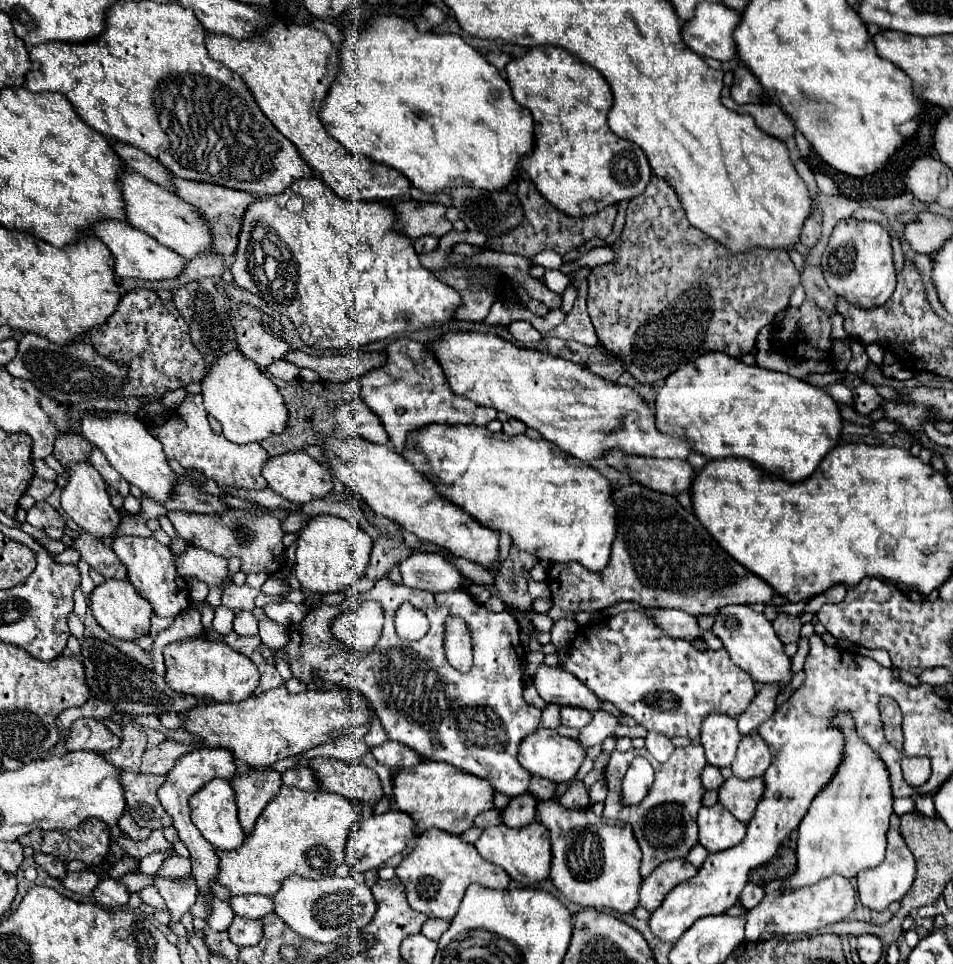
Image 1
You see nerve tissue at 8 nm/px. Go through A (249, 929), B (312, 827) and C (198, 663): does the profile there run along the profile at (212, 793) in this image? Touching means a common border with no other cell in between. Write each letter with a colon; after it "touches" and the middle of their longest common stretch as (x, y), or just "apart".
A: apart
B: touches (233, 848)
C: apart

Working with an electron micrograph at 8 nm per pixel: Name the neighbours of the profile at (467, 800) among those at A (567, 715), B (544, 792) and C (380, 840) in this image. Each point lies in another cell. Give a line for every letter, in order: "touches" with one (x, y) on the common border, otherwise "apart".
A: apart
B: apart
C: touches (410, 817)

